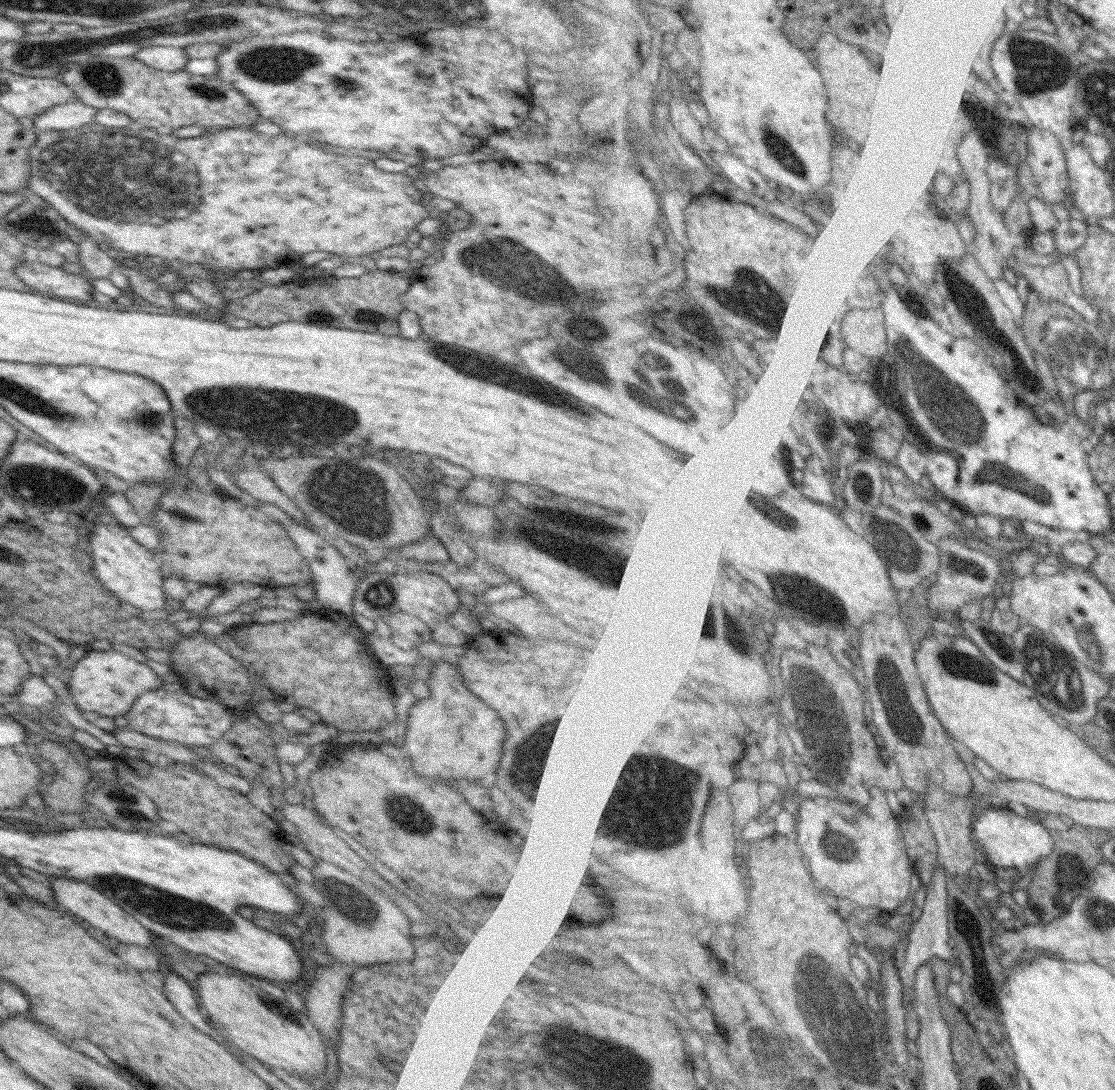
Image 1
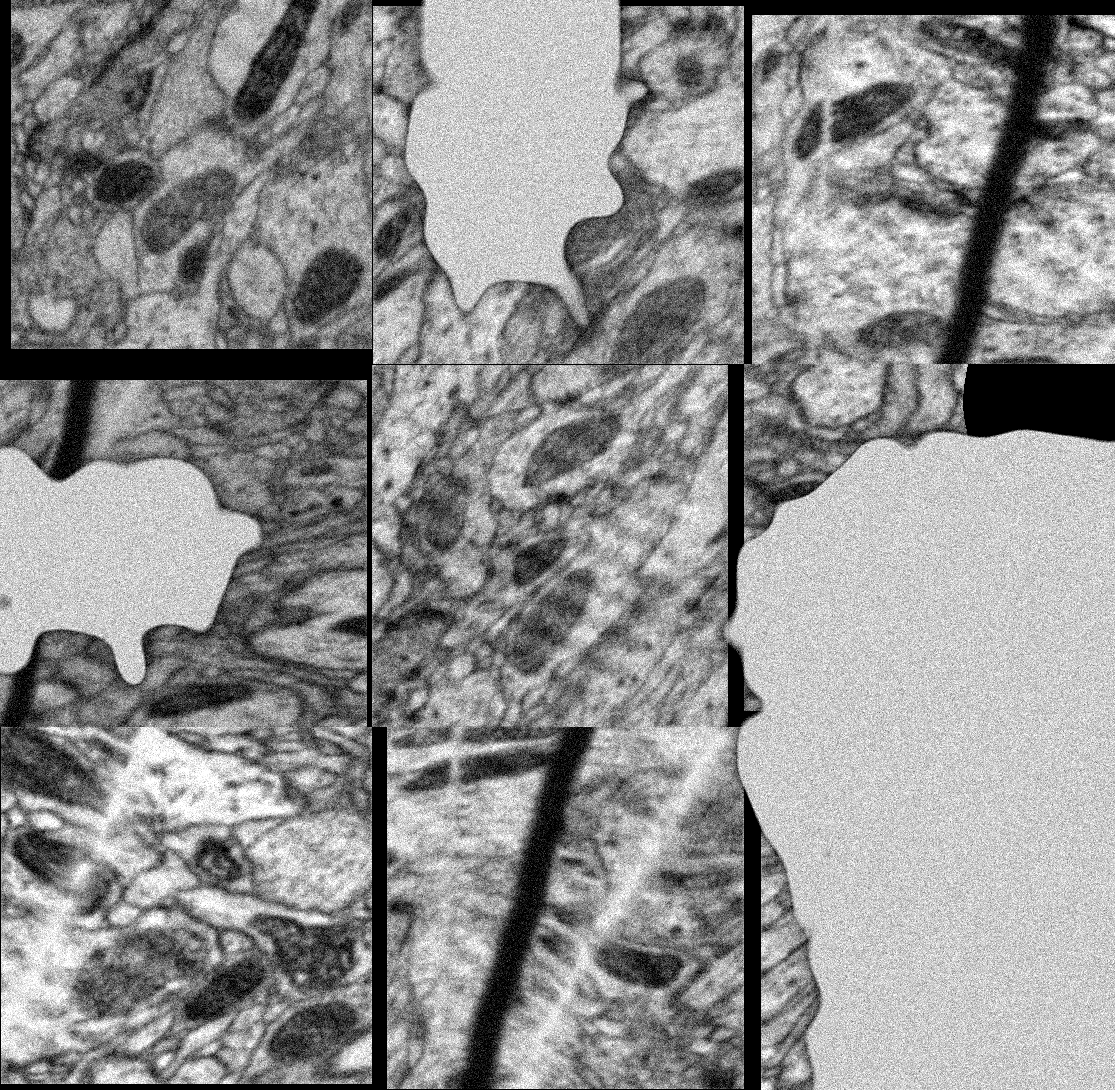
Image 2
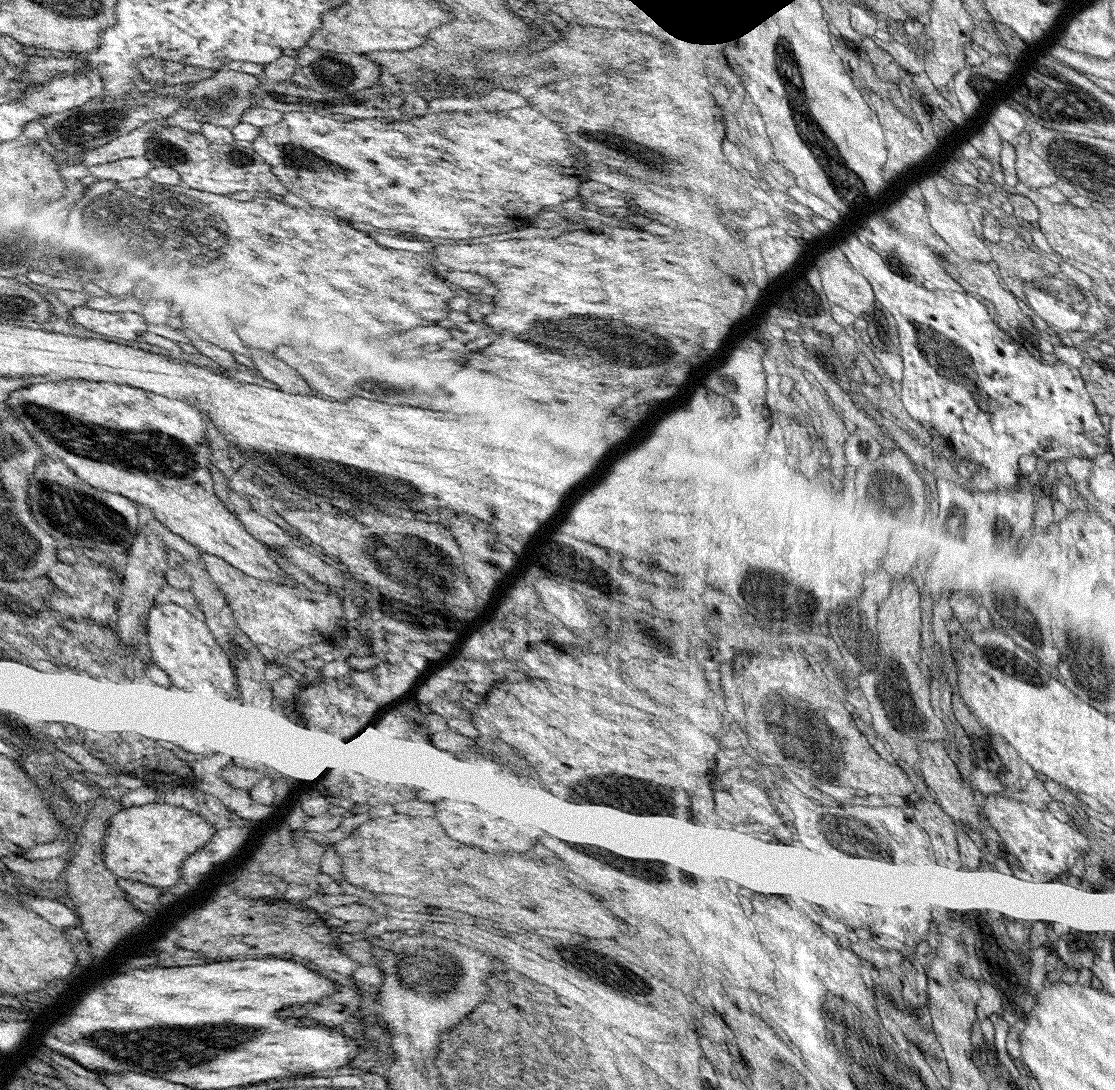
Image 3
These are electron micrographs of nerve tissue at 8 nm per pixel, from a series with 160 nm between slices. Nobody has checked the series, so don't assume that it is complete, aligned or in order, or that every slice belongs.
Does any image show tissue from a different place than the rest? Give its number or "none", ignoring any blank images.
none

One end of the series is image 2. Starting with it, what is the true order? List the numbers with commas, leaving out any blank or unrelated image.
2, 3, 1

